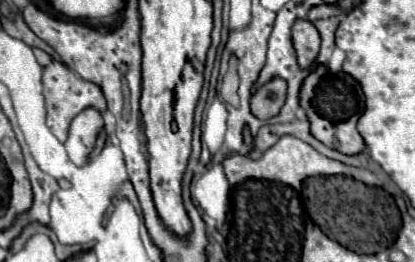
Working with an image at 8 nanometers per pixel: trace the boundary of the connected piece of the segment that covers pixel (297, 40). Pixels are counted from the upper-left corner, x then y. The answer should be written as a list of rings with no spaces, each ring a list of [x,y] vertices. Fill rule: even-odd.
[[[295,21],[293,25],[293,47],[297,49],[297,63],[301,69],[309,69],[319,53],[319,31],[313,23]]]

